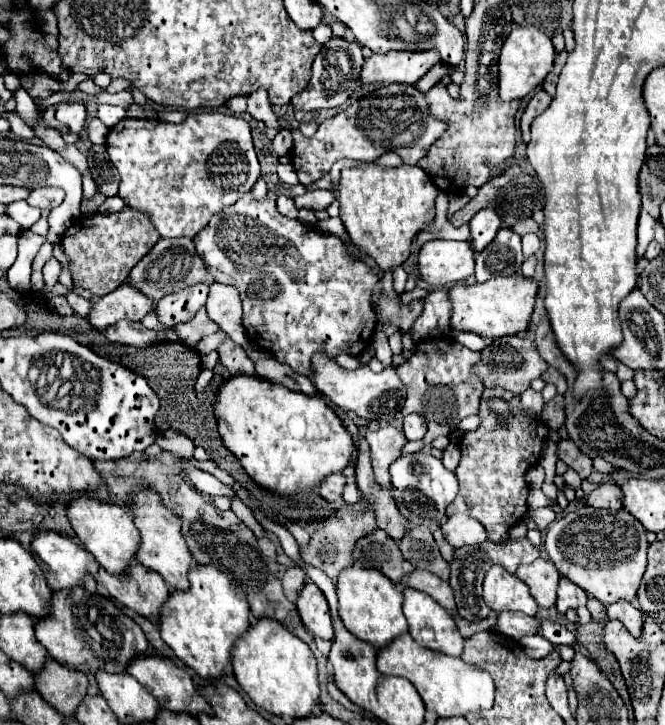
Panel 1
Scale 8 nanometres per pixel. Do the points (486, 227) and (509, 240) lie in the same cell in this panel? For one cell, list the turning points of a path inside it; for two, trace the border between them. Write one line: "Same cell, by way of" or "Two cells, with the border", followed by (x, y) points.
Two cells, with the border (476, 252), (481, 252), (483, 249), (486, 249), (487, 245), (489, 245), (489, 243), (493, 241), (495, 235), (499, 232), (499, 229), (502, 226)

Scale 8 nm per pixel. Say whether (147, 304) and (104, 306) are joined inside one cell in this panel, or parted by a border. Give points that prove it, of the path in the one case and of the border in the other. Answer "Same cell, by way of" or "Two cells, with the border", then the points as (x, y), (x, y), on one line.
Same cell, by way of (114, 300)

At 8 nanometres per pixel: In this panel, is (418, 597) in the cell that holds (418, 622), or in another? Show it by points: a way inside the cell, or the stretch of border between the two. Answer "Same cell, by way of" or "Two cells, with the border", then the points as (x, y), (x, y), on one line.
Same cell, by way of (412, 611)

